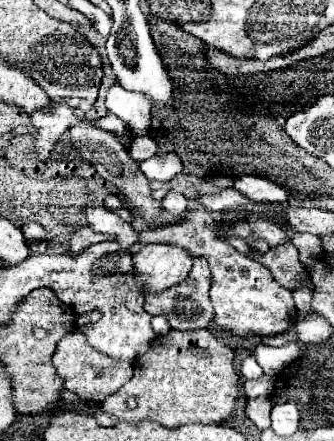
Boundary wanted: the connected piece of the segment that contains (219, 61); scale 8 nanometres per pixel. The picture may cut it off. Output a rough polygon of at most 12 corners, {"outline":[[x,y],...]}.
{"outline":[[204,49],[210,67],[224,75],[256,75],[286,69],[290,59],[236,59]]}

